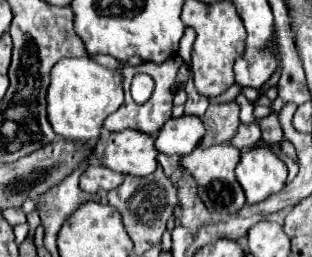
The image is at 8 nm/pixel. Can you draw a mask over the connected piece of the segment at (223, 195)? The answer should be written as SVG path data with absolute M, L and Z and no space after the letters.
M218 144L218 146L206 148L206 150L196 148L188 156L184 156L180 160L180 164L184 164L184 168L188 168L188 172L192 172L192 176L196 176L198 194L208 208L212 208L216 212L238 212L246 204L244 190L234 176L234 168L236 168L238 160L240 160L238 148L234 148L232 144Z

